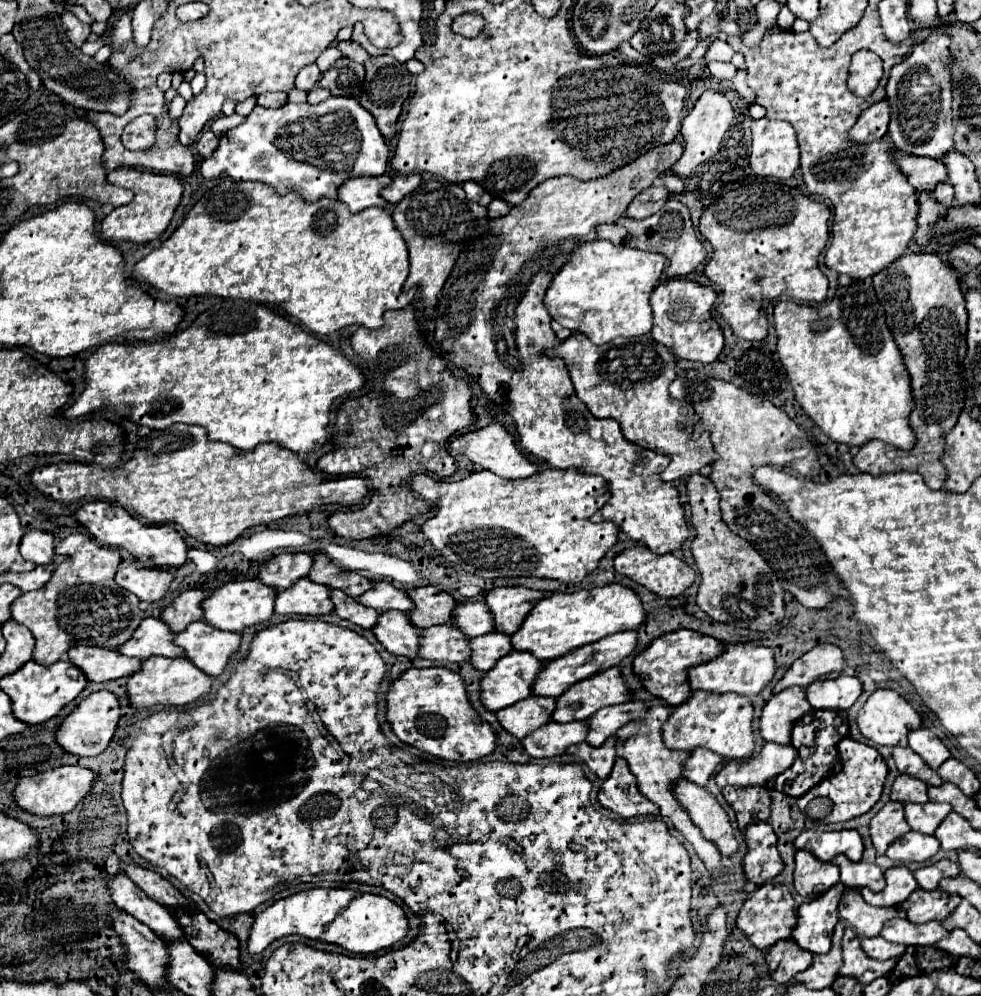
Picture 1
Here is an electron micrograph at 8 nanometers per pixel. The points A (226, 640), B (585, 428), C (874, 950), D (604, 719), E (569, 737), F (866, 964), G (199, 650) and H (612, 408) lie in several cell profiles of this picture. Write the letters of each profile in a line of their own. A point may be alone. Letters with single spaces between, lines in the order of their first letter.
A G
B
C
D
E
F
H

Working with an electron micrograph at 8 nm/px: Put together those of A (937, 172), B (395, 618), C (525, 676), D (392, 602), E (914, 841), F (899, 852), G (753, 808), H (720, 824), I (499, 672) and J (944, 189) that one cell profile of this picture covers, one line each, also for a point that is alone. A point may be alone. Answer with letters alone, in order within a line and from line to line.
A
B
C I
D
E F
G
H
J

